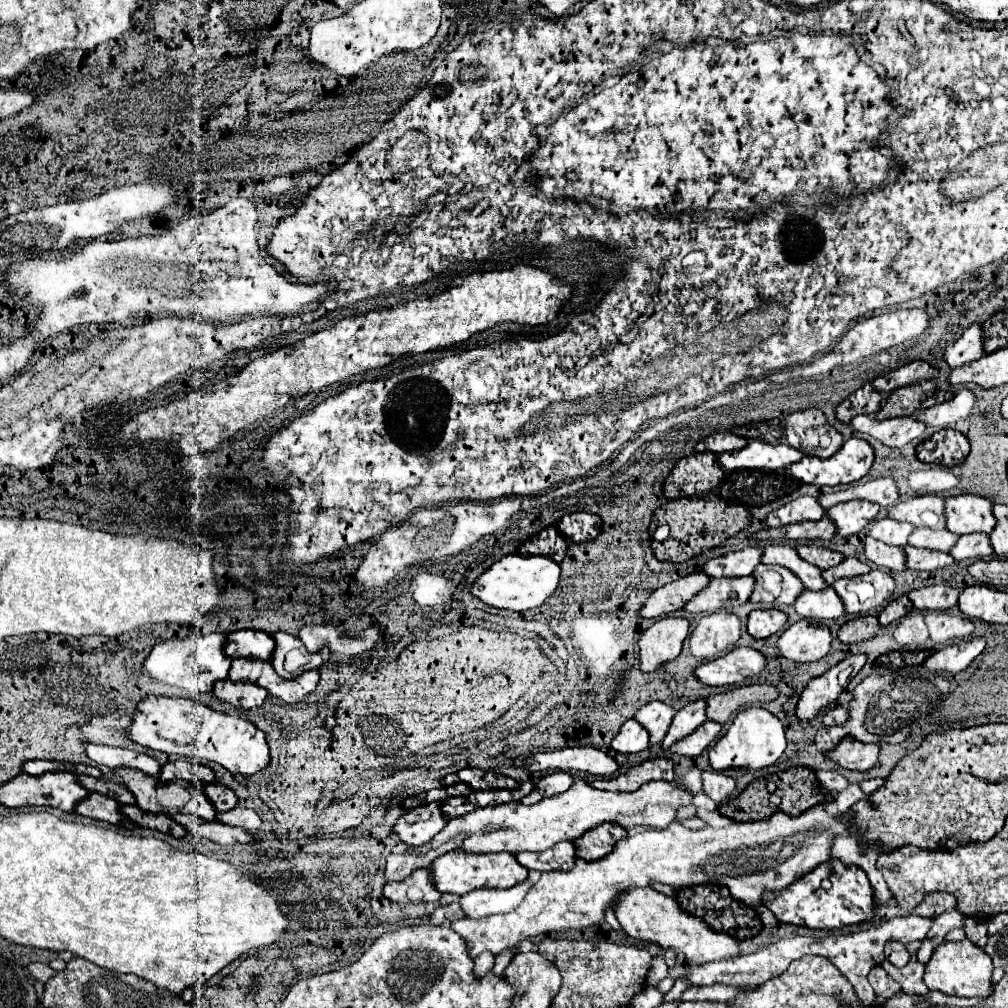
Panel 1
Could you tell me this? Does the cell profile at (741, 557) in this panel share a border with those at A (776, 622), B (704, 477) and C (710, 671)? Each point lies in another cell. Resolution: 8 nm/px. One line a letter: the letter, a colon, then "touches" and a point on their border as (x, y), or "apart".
A: apart
B: apart
C: apart

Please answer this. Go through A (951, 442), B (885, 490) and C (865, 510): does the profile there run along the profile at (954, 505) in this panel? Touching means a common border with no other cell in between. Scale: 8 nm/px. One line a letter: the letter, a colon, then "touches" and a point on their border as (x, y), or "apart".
A: apart
B: apart
C: apart

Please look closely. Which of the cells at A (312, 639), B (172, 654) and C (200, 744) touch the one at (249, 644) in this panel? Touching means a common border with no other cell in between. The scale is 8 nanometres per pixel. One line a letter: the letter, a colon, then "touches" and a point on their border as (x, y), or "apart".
A: apart
B: touches (223, 649)
C: apart

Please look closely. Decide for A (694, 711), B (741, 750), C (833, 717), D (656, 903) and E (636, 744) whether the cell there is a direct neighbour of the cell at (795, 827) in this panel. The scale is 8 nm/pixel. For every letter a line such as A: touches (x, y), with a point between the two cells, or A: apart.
A: apart
B: apart
C: apart
D: touches (627, 888)
E: apart

